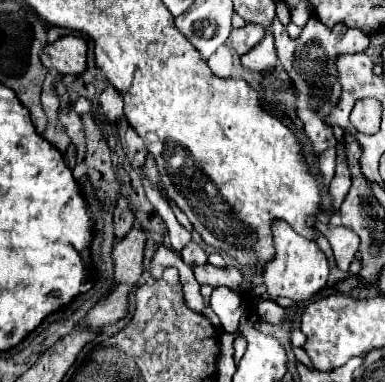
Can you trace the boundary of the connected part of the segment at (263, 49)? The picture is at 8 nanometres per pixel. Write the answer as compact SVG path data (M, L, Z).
M267 32L259 46L253 46L251 52L243 54L241 56L241 62L245 68L251 68L251 70L257 70L257 72L263 72L267 68L273 68L275 66L275 44L273 44L273 36L271 32Z

